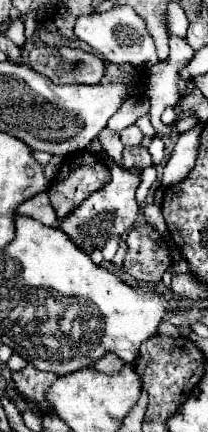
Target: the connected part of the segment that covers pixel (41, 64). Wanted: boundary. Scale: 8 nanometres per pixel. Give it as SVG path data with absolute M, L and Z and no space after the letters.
M33 48L29 66L55 84L99 84L105 72L103 60L79 48Z

